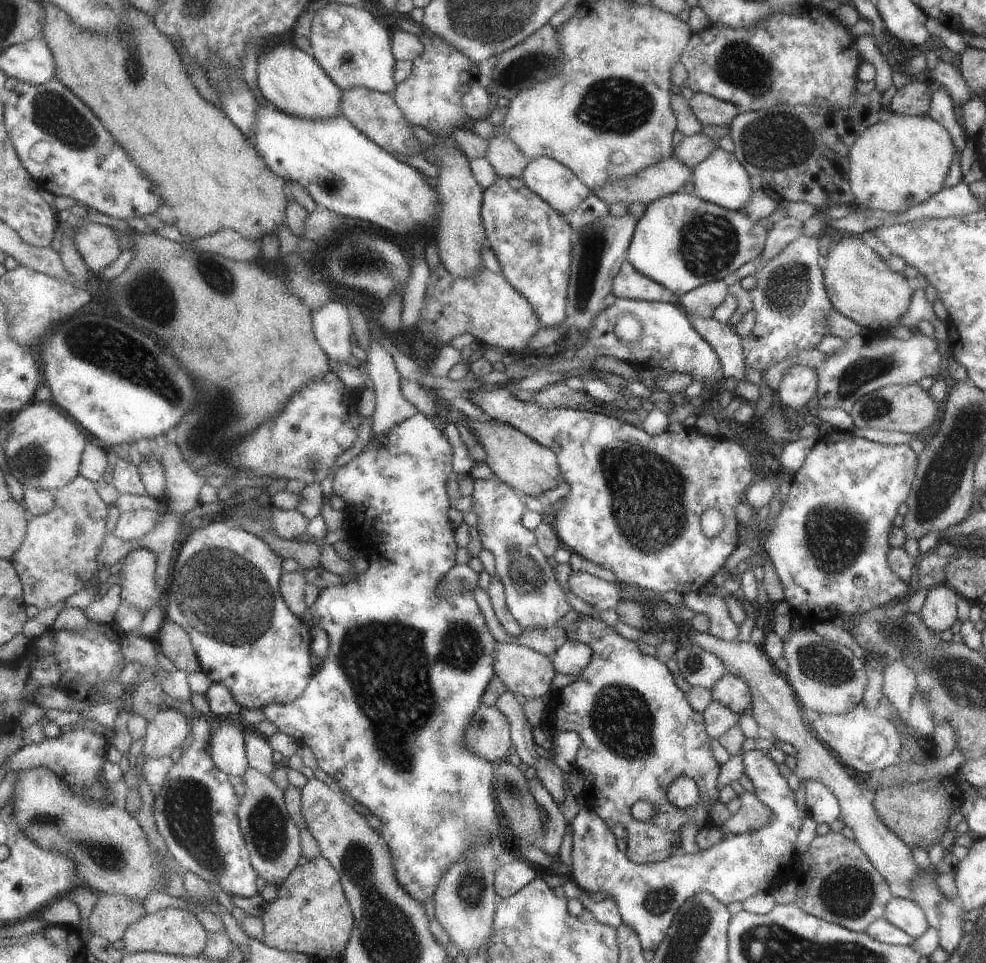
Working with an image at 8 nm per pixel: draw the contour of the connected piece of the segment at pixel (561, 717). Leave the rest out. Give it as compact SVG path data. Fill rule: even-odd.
M579 614L580 620L575 624L572 624L571 627L568 627L566 630L567 636L569 639L573 639L585 644L588 644L594 652L593 658L589 663L589 666L583 670L577 680L572 682L570 685L567 685L563 690L560 690L559 693L555 696L553 704L547 705L545 713L549 716L554 717L554 719L545 719L541 726L543 729L547 728L553 734L558 732L569 732L573 730L581 738L579 749L577 750L576 758L574 760L575 771L581 772L585 778L585 785L583 788L583 794L586 794L590 798L590 803L588 804L589 808L593 809L609 826L615 826L615 824L620 824L627 833L626 838L626 850L625 854L631 862L635 864L643 863L656 863L657 861L665 860L669 858L673 853L681 852L681 838L682 838L682 828L685 825L699 825L701 830L703 827L712 826L710 823L709 810L710 807L717 802L718 791L717 791L717 775L719 772L720 764L718 764L713 755L711 755L710 749L710 738L706 735L704 729L704 720L702 713L698 713L695 709L691 708L691 705L685 700L684 692L682 692L676 685L673 683L673 676L671 672L667 669L664 664L664 661L655 656L643 655L639 651L637 643L633 641L628 641L626 638L623 638L622 634L619 634L617 631L613 630L610 626L593 618L593 616L587 616ZM679 777L691 778L696 784L696 789L698 790L698 801L695 804L685 808L675 808L672 804L669 804L669 801L666 799L666 790L669 784L673 780L678 779ZM637 800L646 800L651 804L654 810L654 814L650 820L638 821L631 817L629 812L631 805Z

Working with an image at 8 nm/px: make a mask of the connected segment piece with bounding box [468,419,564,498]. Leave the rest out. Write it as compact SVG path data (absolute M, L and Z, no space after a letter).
M468 419L469 427L486 453L485 462L503 482L527 496L541 496L547 490L557 488L563 482L563 473L554 450L539 444L522 430L501 421L491 419L484 424Z

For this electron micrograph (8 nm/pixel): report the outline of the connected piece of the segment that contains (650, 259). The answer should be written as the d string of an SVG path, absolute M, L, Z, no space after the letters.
M683 190L648 203L636 220L625 260L643 276L678 297L717 279L727 279L739 266L762 251L771 228L767 217L748 219L744 212L727 210Z

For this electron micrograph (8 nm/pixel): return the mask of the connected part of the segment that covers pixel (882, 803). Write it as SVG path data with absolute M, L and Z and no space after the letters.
M938 775L929 780L883 787L871 796L872 807L883 826L900 838L910 850L918 847L927 852L931 844L939 842L947 828L949 816L963 804L962 790L949 776Z

